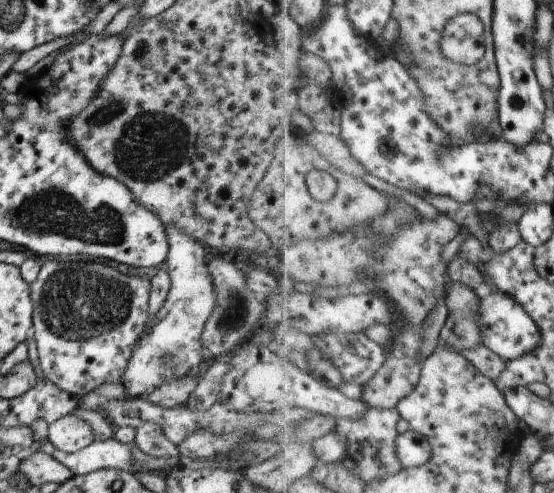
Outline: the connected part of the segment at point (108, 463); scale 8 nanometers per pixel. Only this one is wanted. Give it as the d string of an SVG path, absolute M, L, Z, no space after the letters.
M113 438L104 439L104 441L95 440L90 443L87 447L80 449L79 451L73 453L65 453L62 451L54 450L51 457L56 459L59 463L62 463L68 471L70 471L71 476L84 476L88 473L98 471L100 469L118 469L129 474L134 474L135 472L147 472L150 474L158 474L158 471L166 469L166 467L176 466L179 464L179 457L150 457L150 455L145 455L136 447L134 443L128 443L123 445Z

